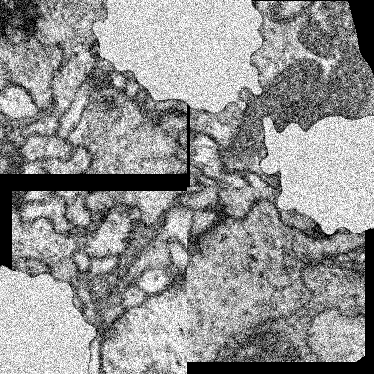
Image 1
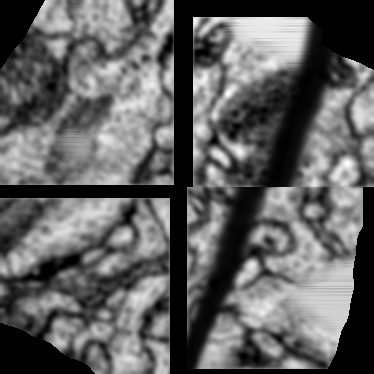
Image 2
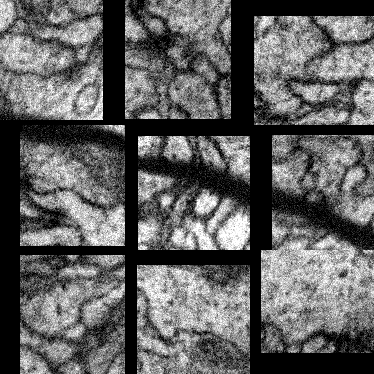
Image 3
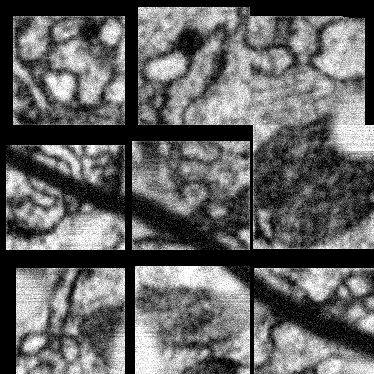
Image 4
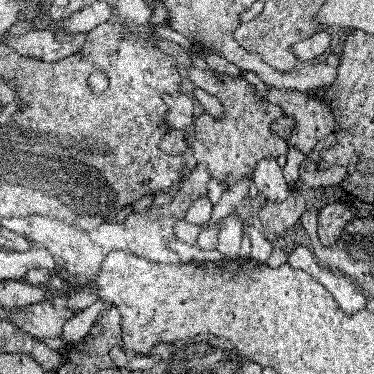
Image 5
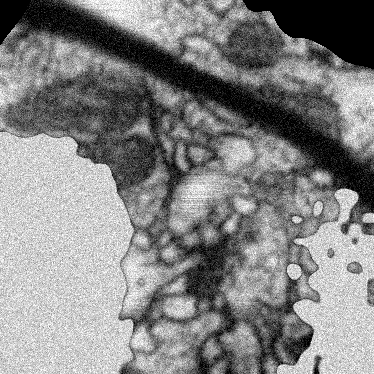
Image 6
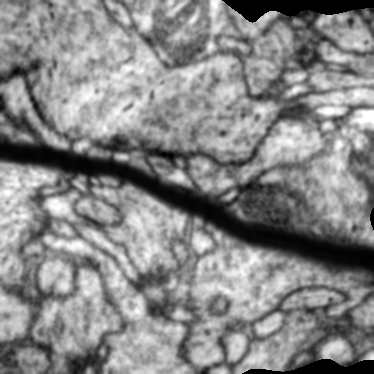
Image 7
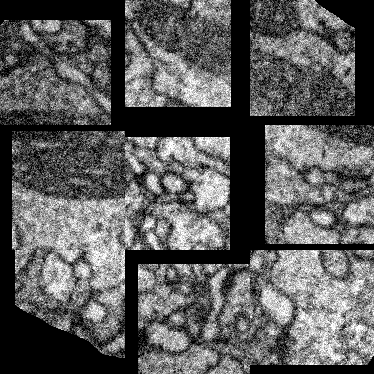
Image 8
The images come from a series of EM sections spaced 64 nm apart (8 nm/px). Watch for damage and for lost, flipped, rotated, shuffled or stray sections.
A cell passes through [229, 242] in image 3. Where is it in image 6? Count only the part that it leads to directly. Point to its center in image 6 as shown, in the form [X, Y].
[235, 152]

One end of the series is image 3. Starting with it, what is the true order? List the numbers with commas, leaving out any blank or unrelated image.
3, 5, 7, 1, 2, 4, 8, 6

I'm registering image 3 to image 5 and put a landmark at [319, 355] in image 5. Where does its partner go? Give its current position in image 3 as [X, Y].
[330, 302]

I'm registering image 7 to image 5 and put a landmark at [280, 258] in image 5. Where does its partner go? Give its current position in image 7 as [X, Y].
[81, 146]

